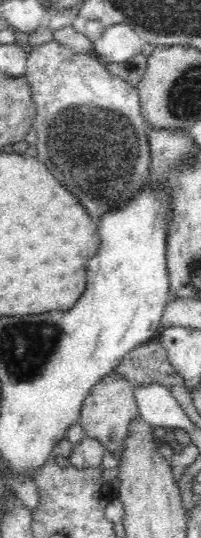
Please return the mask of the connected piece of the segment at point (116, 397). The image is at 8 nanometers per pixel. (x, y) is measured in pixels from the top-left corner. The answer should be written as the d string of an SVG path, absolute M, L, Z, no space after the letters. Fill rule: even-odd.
M113 372L96 382L83 399L79 421L84 428L85 437L101 442L104 449L115 456L119 450L124 449L124 440L128 436L129 423L138 414L134 388L133 383Z

